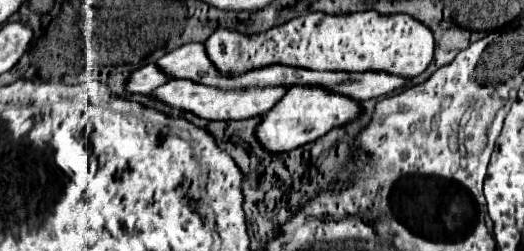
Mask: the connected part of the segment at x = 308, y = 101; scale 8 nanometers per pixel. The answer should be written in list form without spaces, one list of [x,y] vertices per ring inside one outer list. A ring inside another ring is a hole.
[[[295,85],[279,101],[279,105],[273,107],[273,111],[263,115],[261,129],[257,129],[257,137],[261,137],[261,141],[265,141],[265,147],[273,149],[275,153],[289,151],[289,149],[301,147],[305,143],[311,143],[311,141],[323,137],[325,133],[329,133],[335,127],[351,123],[361,113],[363,113],[363,107],[353,97],[333,93],[319,85]]]

